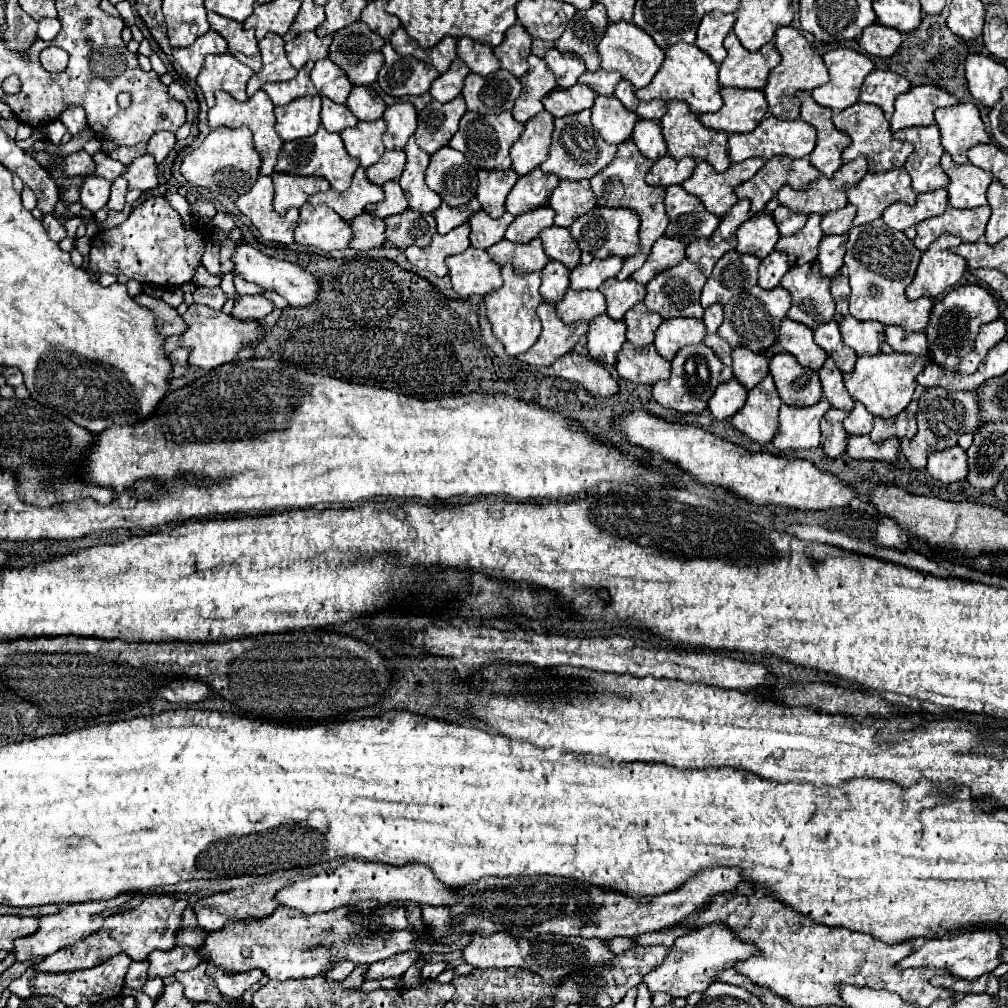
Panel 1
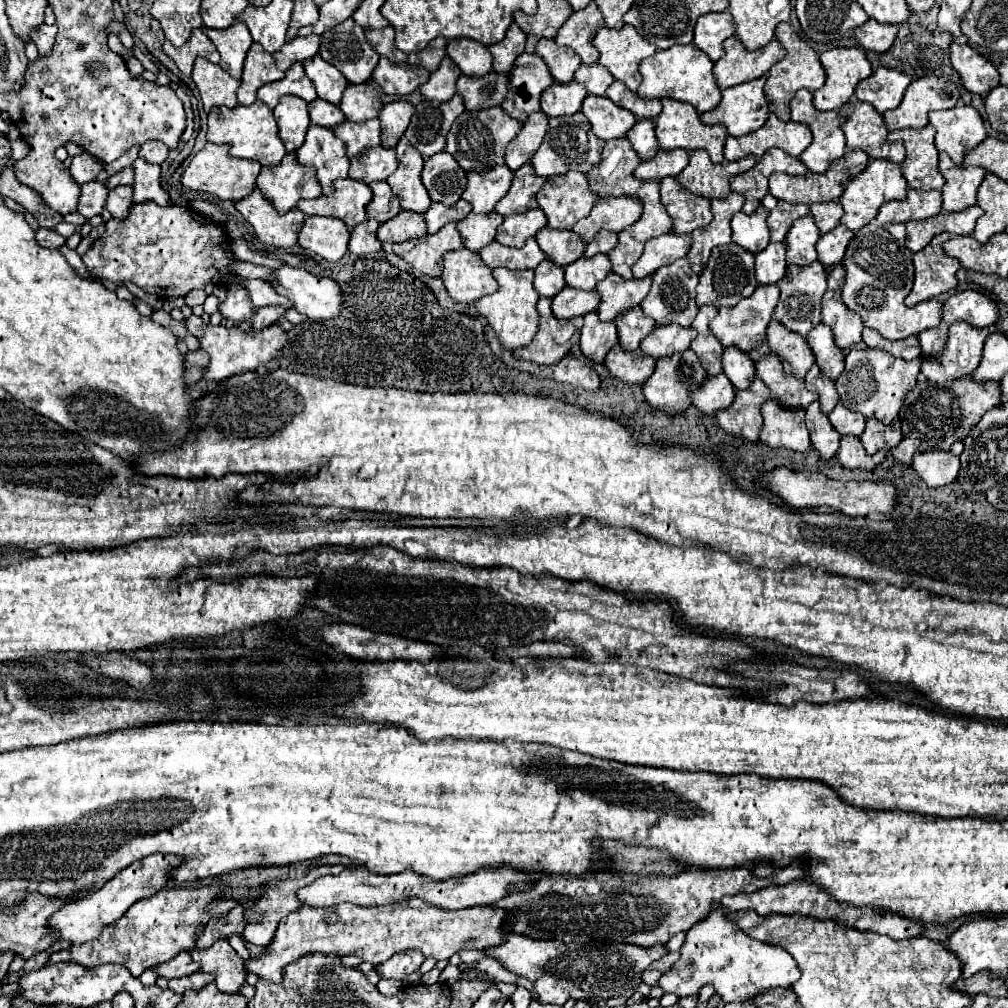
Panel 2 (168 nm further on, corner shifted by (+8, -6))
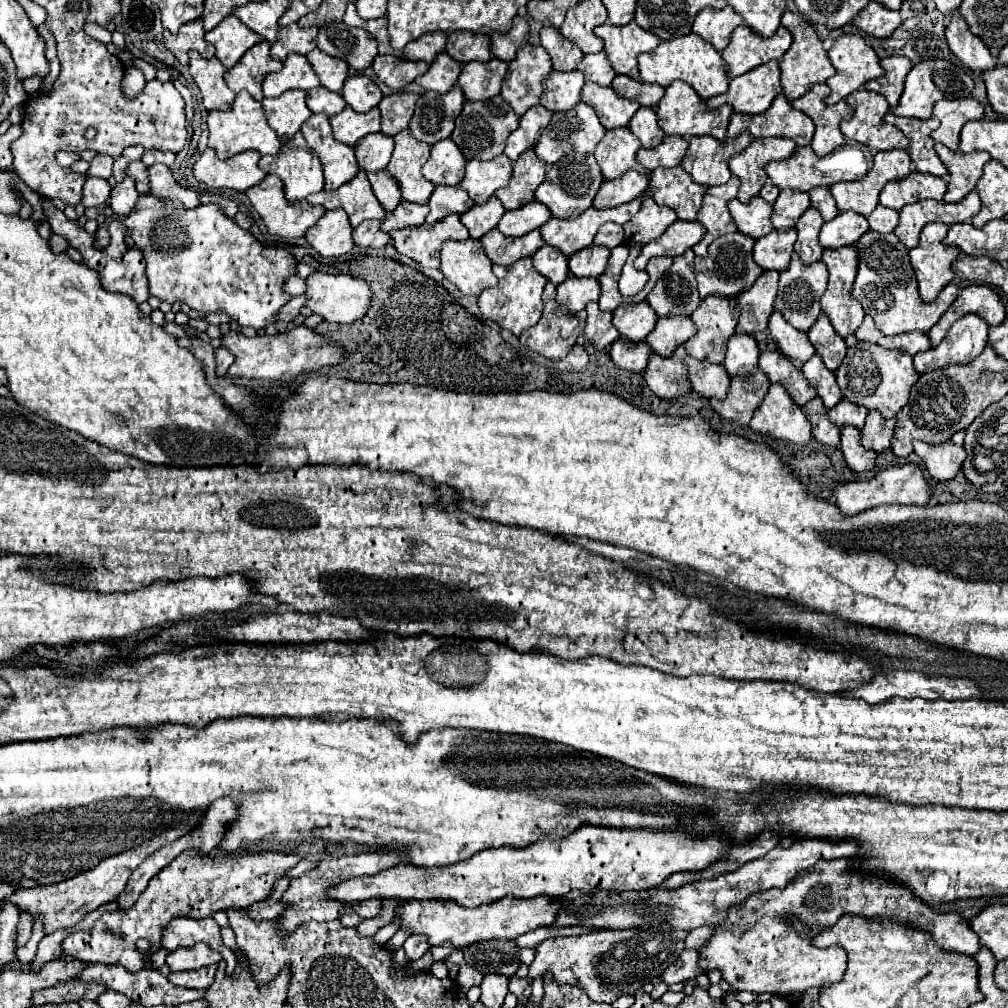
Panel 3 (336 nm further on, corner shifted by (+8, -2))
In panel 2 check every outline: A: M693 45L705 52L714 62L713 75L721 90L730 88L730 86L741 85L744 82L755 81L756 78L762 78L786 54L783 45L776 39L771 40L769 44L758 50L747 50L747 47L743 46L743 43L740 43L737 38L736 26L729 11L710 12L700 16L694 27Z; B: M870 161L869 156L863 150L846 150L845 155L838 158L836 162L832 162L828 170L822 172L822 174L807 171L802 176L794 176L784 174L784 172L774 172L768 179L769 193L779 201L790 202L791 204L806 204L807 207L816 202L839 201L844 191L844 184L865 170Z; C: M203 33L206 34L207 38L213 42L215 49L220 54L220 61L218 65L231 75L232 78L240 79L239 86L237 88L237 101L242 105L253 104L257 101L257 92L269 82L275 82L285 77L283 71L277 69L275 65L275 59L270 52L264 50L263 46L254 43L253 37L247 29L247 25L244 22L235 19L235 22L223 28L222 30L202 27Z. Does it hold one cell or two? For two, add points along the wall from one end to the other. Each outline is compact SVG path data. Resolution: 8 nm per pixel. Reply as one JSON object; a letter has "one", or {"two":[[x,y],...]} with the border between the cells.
{"A":{"two":[[735,35],[731,35],[723,43],[724,53],[714,62]]},"B":"one","C":{"two":[[254,43],[246,51],[240,79]]}}

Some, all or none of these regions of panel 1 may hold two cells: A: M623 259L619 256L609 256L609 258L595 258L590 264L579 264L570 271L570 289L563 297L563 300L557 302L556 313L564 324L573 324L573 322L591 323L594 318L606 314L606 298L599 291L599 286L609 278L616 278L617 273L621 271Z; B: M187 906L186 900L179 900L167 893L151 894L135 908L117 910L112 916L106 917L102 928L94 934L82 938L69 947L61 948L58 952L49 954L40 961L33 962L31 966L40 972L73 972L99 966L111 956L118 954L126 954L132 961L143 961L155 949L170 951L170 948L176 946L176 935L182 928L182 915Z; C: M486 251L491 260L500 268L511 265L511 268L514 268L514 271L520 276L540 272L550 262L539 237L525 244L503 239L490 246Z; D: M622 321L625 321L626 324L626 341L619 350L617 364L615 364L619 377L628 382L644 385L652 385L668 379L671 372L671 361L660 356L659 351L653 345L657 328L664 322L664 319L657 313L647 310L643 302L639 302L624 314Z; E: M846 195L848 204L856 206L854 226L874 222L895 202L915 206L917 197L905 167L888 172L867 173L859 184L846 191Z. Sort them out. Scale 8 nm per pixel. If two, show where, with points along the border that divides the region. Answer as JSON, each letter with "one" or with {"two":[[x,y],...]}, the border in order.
{"A":{"two":[[570,289],[584,289],[598,289]]},"B":"one","C":"one","D":{"two":[[626,341],[634,347],[652,344]]},"E":"one"}

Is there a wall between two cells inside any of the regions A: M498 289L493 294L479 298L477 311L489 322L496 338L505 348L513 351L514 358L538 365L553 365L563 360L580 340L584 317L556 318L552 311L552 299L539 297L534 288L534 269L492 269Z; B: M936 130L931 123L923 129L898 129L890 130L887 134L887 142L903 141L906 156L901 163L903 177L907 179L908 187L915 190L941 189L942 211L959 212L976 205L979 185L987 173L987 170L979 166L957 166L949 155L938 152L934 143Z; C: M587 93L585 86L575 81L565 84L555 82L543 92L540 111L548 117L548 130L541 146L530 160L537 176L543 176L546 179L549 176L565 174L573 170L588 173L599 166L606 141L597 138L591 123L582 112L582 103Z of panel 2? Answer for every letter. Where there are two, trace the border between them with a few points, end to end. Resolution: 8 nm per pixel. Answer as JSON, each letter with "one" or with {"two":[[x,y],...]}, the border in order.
{"A":{"two":[[540,297],[535,304],[539,314],[537,330],[531,341],[517,347],[513,351]]},"B":{"two":[[938,152],[938,171],[944,178],[941,188]]},"C":{"two":[[581,111],[564,115],[548,117]]}}

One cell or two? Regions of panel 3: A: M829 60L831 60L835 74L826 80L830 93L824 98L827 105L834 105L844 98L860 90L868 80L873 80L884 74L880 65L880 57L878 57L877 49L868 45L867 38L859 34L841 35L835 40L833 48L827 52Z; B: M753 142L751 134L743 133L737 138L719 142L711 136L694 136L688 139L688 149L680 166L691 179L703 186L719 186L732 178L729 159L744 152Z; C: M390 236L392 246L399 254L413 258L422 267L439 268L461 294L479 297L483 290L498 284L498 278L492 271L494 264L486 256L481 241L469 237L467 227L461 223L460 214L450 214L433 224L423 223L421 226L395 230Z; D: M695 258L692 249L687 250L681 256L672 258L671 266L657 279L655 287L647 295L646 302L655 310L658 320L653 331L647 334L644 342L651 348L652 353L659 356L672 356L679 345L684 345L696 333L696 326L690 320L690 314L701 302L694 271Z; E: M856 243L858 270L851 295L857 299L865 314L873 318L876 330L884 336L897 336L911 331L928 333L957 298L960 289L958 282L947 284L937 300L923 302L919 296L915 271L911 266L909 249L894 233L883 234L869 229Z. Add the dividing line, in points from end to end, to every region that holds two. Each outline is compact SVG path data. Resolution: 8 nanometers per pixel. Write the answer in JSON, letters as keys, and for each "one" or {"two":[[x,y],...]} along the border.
{"A":"one","B":"one","C":{"two":[[469,238],[461,241],[446,240],[441,245],[439,250],[440,268]]},"D":{"two":[[658,317],[674,316],[689,317]]},"E":"one"}

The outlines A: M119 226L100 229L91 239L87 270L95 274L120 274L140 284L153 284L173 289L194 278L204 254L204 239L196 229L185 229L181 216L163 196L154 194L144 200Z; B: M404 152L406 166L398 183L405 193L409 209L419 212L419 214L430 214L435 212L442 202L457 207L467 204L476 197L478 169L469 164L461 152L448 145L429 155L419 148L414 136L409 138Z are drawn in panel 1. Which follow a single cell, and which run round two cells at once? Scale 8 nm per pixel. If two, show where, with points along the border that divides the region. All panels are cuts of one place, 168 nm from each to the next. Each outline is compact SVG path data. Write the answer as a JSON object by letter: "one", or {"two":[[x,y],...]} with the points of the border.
{"A":"one","B":{"two":[[430,155],[424,171],[424,181],[442,201]]}}

